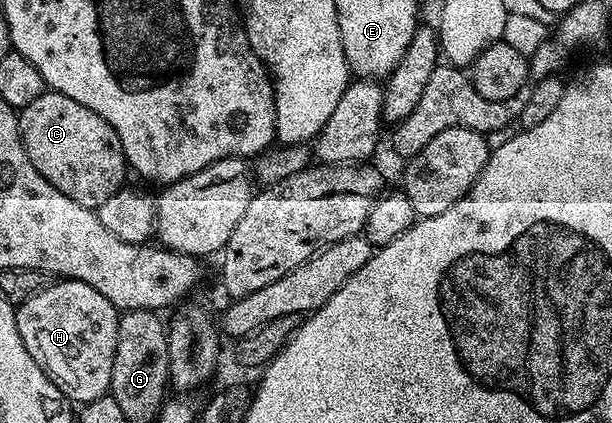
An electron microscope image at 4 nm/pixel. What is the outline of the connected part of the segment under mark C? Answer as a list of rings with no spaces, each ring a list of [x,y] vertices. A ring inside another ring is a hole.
[[[46,92],[19,111],[23,148],[39,173],[63,196],[96,208],[126,185],[127,163],[115,128],[66,94]]]

